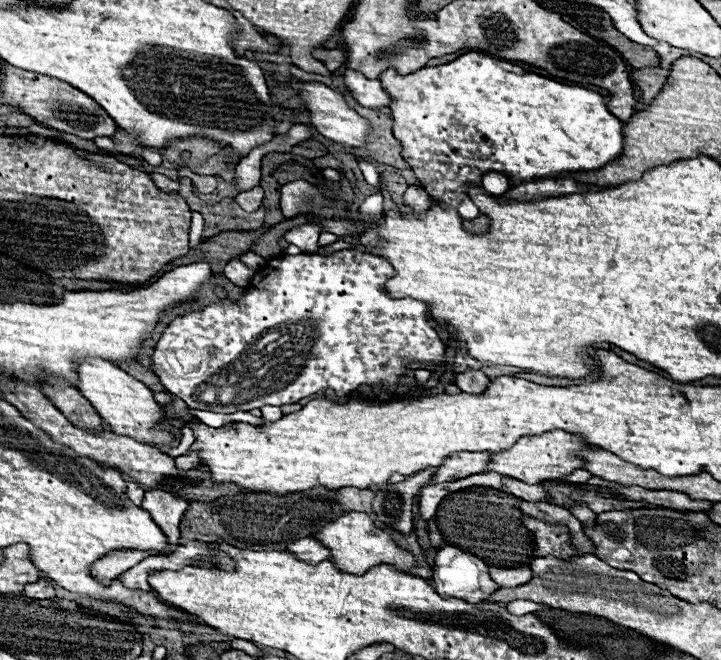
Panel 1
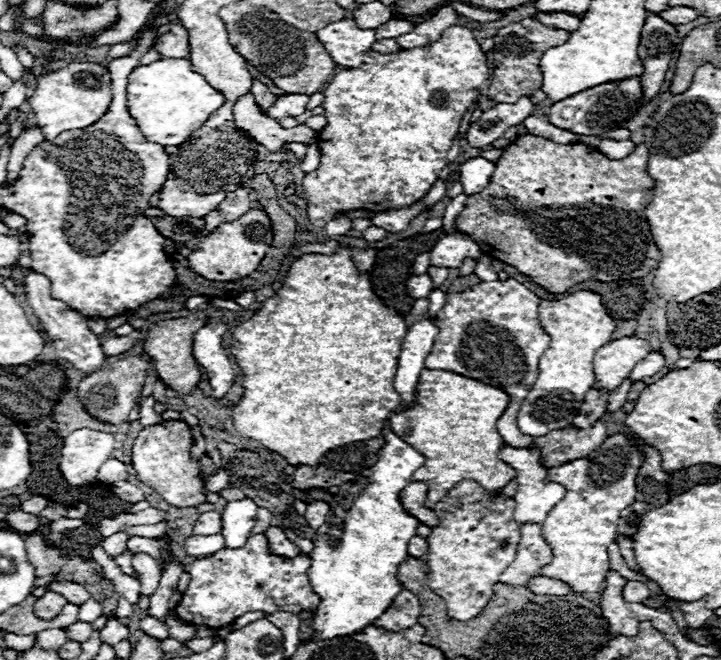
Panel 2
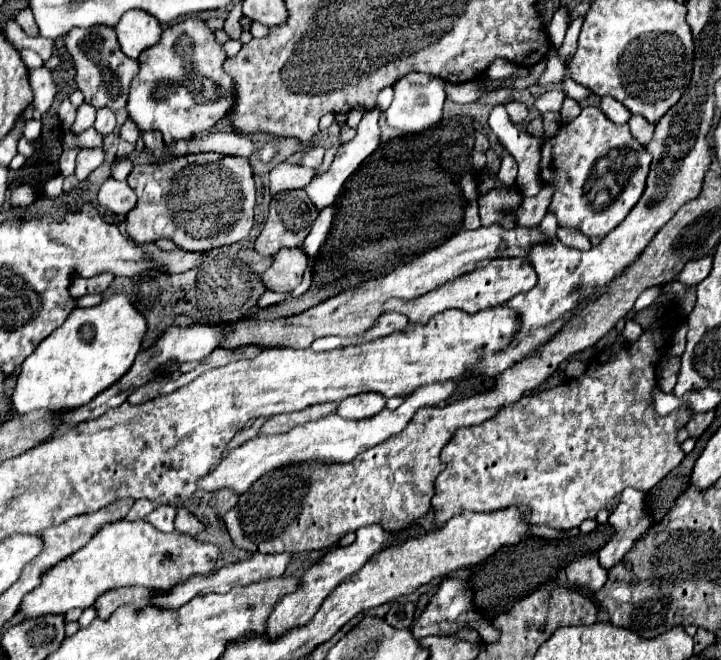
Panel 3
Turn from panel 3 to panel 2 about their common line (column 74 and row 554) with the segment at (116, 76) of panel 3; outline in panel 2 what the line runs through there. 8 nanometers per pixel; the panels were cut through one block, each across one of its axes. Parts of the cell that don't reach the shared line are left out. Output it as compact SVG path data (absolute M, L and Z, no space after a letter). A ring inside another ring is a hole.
M38 530L26 534L28 562L36 566L36 576L54 576L52 582L74 582L74 584L98 584L104 580L104 570L98 562L86 560L84 556L68 556L50 546L46 536Z

